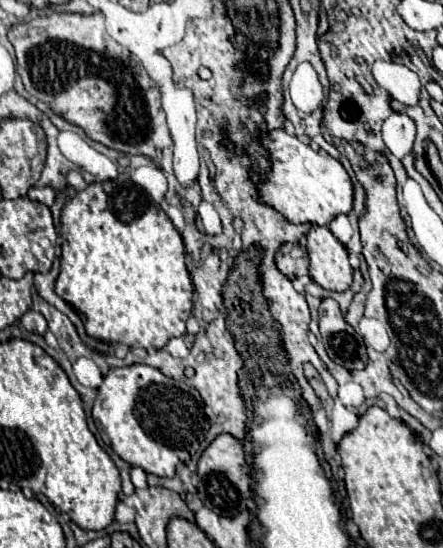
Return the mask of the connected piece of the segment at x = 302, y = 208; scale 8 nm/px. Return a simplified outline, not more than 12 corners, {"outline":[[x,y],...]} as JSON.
{"outline":[[283,129],[259,131],[257,201],[291,223],[353,207],[343,165]]}

